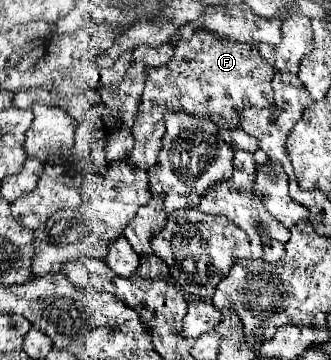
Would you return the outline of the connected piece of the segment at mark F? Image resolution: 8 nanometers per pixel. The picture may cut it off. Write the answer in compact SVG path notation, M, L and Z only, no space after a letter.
M205 28L195 30L187 40L181 38L175 44L171 64L159 68L159 74L156 68L150 68L146 72L141 108L131 130L135 136L135 146L129 154L129 162L145 170L149 170L157 162L165 134L164 114L167 110L185 112L195 118L207 118L215 122L219 130L235 130L241 128L241 110L249 106L273 108L275 98L271 82L275 70L261 58L259 46L261 44L255 47L229 38L217 38Z

